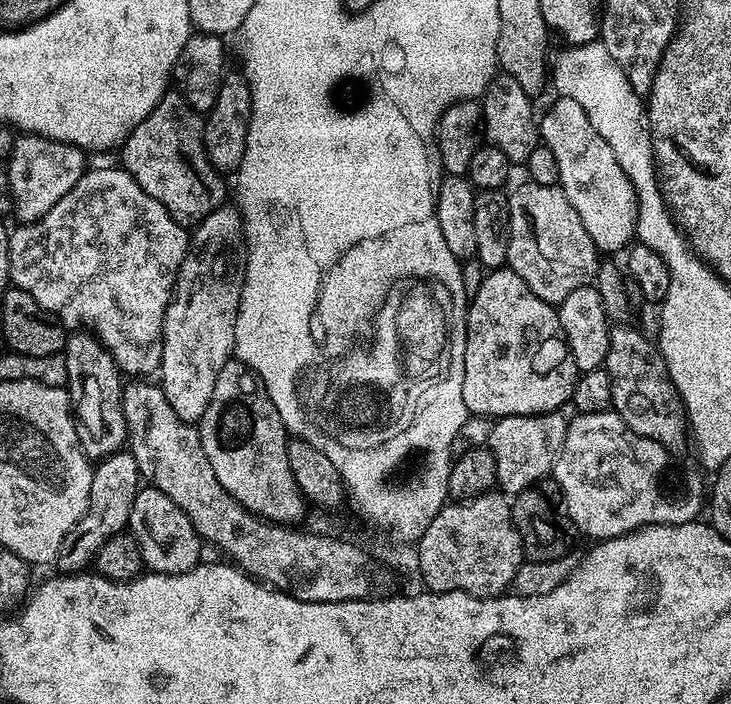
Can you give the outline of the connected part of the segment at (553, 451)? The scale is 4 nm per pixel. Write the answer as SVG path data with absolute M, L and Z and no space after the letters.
M563 411L546 412L542 416L502 416L493 423L487 448L494 454L496 467L496 483L499 491L509 497L516 497L522 490L539 485L544 475L551 473L556 466L556 459L560 456L562 442L566 442L566 430L569 417L563 416Z

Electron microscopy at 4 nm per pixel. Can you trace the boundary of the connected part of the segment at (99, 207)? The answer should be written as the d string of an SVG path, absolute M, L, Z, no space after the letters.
M117 166L112 169L94 169L85 171L84 177L66 194L66 198L60 201L46 213L41 220L36 220L32 224L20 224L11 229L8 237L8 257L10 258L10 274L12 275L11 283L15 287L26 290L38 302L42 310L61 321L68 330L91 330L99 339L108 347L112 357L116 359L117 366L120 367L121 373L130 375L132 378L148 378L148 376L157 371L160 366L160 355L162 354L162 342L164 341L164 315L168 309L168 303L172 300L172 289L176 287L176 275L180 273L180 267L184 261L184 255L188 253L188 241L190 232L183 224L179 224L176 219L138 182L129 172L125 172L123 167Z

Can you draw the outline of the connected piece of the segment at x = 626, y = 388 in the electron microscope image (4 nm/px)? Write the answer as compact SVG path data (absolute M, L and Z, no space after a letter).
M616 326L610 331L610 346L603 367L610 378L612 408L638 434L665 446L680 444L689 431L688 417L666 370L659 347L636 328Z

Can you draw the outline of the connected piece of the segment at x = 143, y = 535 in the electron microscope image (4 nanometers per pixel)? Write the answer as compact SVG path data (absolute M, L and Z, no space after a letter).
M151 486L141 487L134 498L134 506L130 510L127 531L135 538L140 551L140 558L145 569L152 572L165 572L168 576L177 576L189 572L201 563L200 535L194 530L190 518L162 490Z

